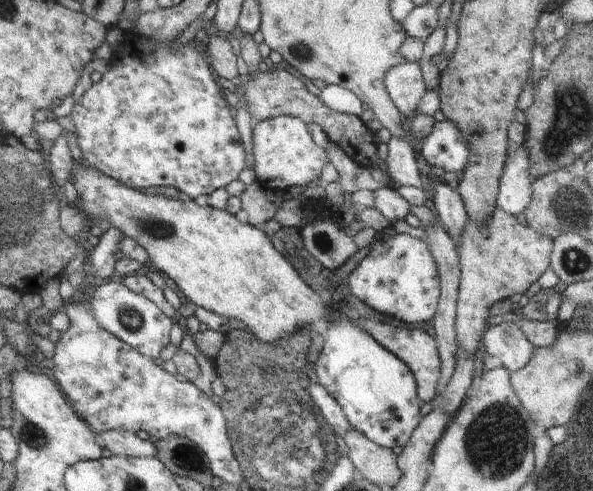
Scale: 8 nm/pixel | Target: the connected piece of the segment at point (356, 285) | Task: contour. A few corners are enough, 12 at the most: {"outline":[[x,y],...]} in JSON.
{"outline":[[383,239],[347,284],[390,319],[422,325],[441,296],[428,244]]}

